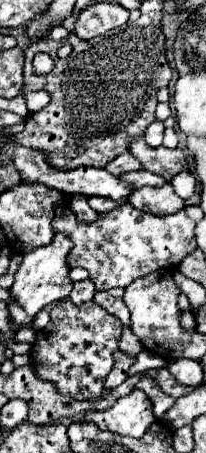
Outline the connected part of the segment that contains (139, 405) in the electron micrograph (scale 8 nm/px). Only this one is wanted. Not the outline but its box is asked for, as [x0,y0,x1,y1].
[85,389,157,437]

